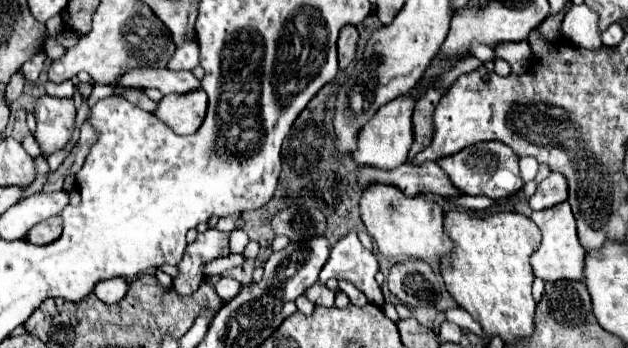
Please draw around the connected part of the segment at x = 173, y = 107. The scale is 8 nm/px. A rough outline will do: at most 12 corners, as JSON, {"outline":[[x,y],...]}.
{"outline":[[202,89],[164,95],[154,115],[176,135],[202,125]]}

